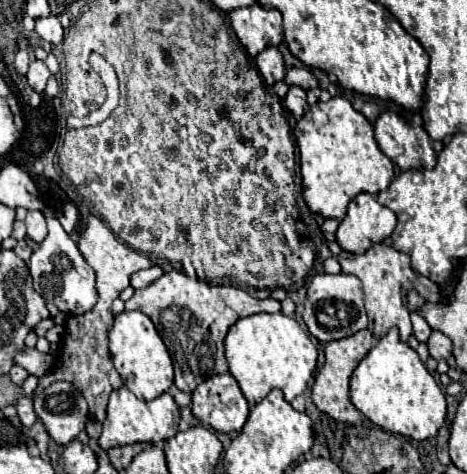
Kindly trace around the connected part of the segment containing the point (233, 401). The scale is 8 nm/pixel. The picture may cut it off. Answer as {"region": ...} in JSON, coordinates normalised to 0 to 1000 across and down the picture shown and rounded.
{"region":[[[495,787],[460,791],[413,825],[413,876],[469,914],[516,909],[533,854]]]}

